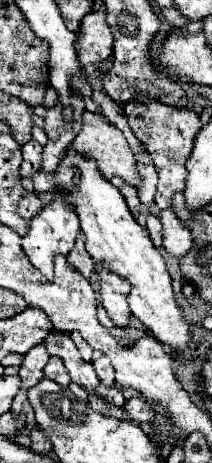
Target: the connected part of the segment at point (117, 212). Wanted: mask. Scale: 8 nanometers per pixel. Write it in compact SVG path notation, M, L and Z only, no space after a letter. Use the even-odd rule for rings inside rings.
M70 149L60 161L54 179L56 185L64 191L64 199L76 207L80 229L86 235L86 251L94 259L100 259L110 271L130 281L132 291L128 293L128 303L132 315L138 317L146 325L146 329L150 329L152 335L170 351L186 351L192 343L190 323L186 321L182 309L174 299L172 279L166 271L162 255L150 241L148 231L132 217L122 193L98 173L98 167L90 159L84 159L74 149ZM74 167L78 167L82 173L78 185L74 185L70 179L64 181L64 177L74 175Z

